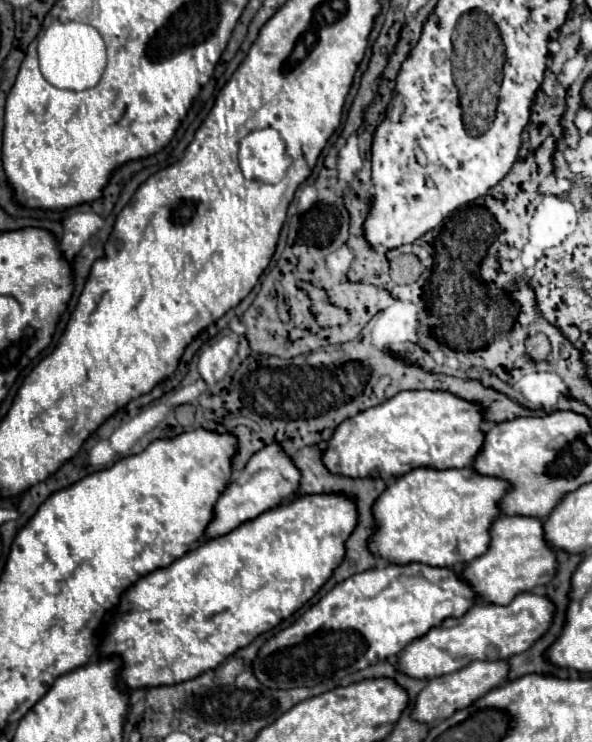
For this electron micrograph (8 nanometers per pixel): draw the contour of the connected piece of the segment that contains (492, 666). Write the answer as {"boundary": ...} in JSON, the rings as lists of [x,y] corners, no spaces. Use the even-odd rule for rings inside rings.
{"boundary":[[[473,661],[473,665],[467,665],[465,669],[459,669],[457,673],[441,675],[437,679],[431,679],[427,687],[419,693],[413,717],[423,723],[435,723],[451,717],[455,711],[469,707],[473,701],[489,693],[491,689],[505,683],[509,673],[509,661]]]}

